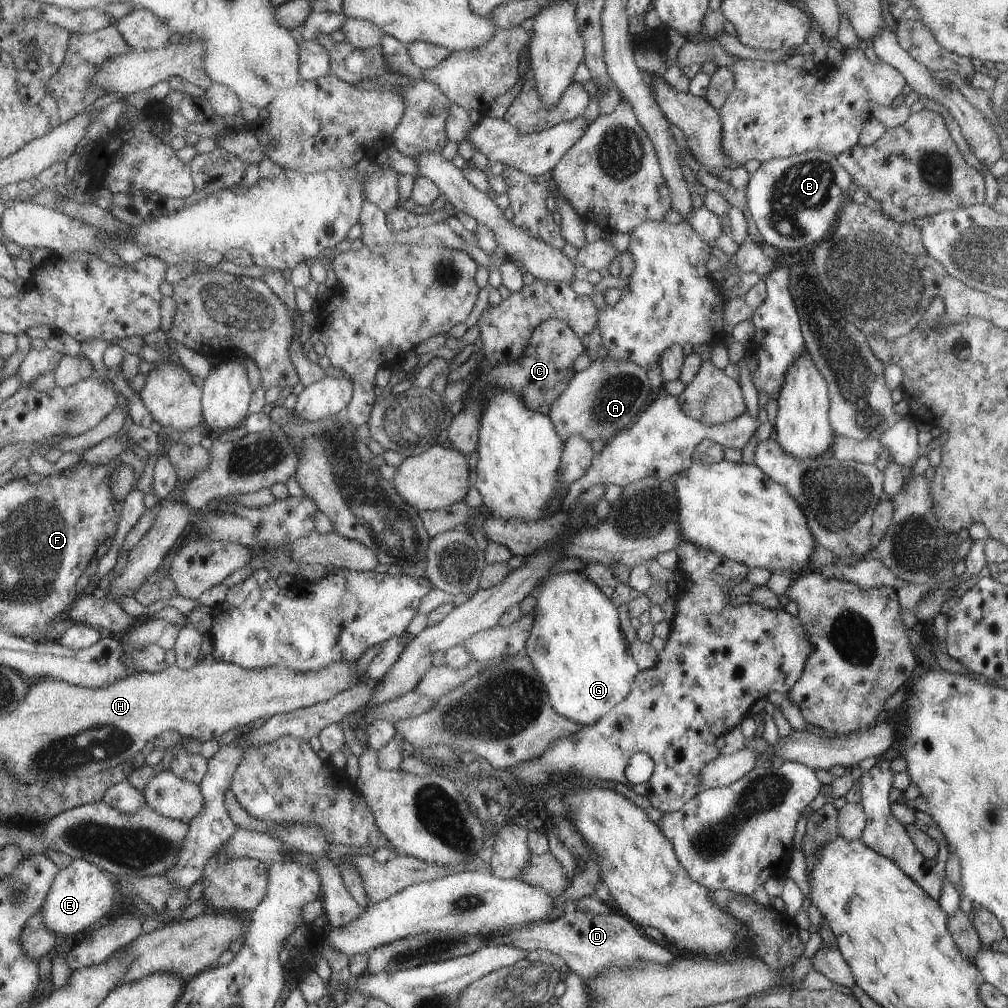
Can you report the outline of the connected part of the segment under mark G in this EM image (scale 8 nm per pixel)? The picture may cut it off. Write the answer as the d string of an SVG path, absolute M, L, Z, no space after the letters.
M581 570L549 574L540 581L533 593L533 624L525 638L522 653L528 656L540 682L547 688L553 710L581 726L593 725L609 713L617 702L628 697L638 674L637 664L627 650L627 642L621 632L614 603L603 596L601 590L581 574Z

